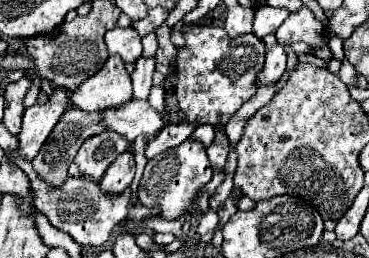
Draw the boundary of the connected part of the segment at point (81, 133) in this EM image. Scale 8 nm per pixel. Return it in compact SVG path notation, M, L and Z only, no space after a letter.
M71 107L69 111L65 111L61 115L61 119L57 121L57 125L53 127L53 133L49 135L49 141L45 141L45 145L41 147L37 157L31 161L37 175L45 181L53 181L53 185L61 185L61 181L65 181L65 177L67 177L67 167L75 159L83 141L97 135L97 133L103 133L105 129L107 127L103 125L103 115L101 113L87 113L87 111L81 111L77 107Z

